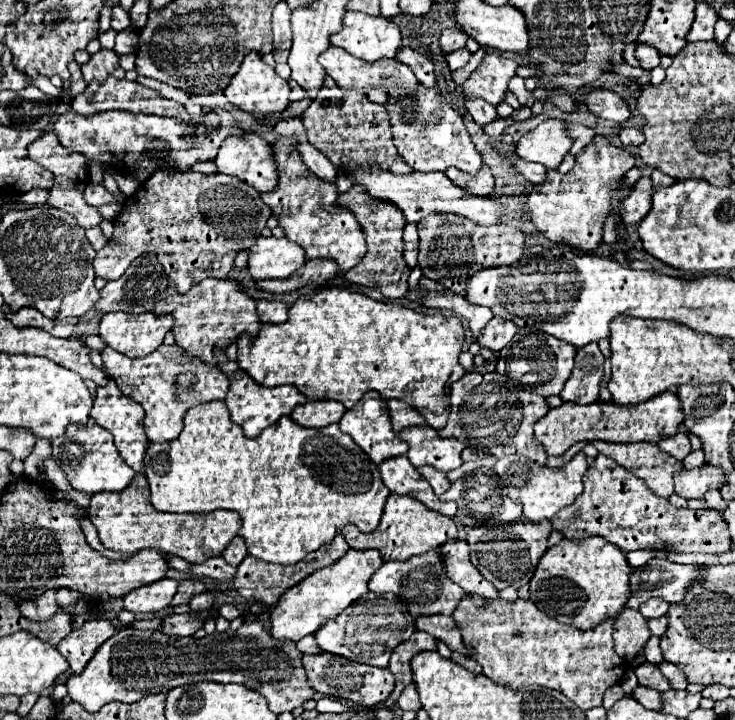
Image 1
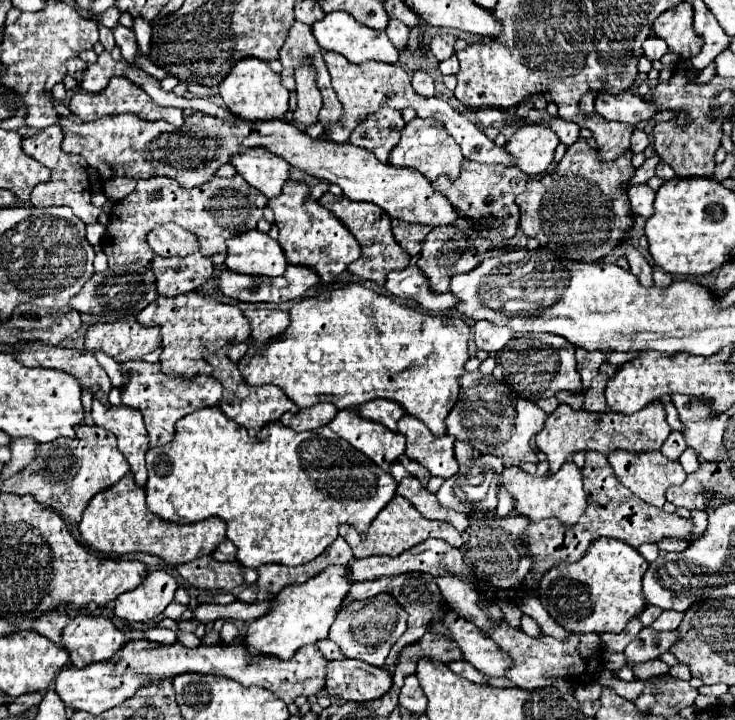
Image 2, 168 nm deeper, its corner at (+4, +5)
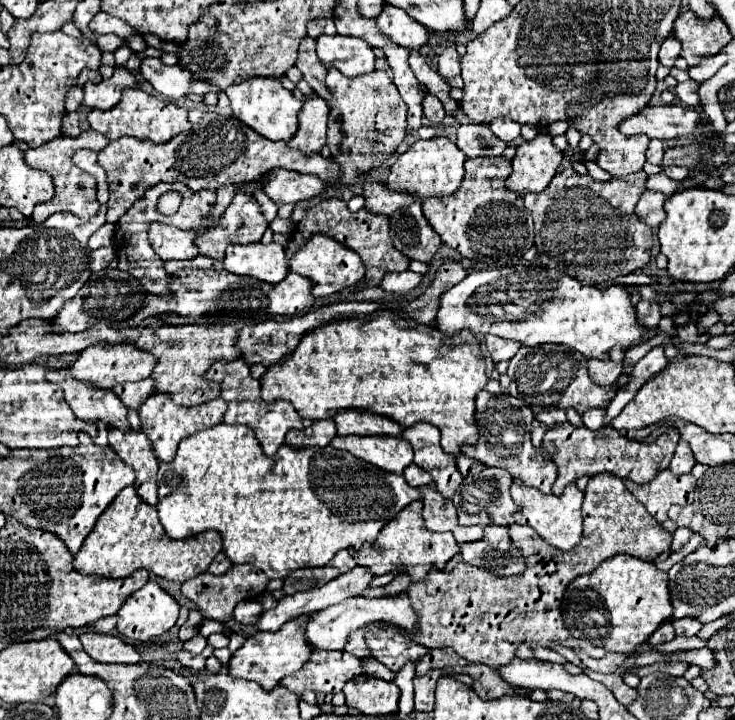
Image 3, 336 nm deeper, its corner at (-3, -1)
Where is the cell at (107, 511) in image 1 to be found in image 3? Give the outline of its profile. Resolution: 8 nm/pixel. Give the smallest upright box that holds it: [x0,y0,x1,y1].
[73,485,221,583]

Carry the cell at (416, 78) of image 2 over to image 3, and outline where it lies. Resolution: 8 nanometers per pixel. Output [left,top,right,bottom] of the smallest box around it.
[423,95,445,127]

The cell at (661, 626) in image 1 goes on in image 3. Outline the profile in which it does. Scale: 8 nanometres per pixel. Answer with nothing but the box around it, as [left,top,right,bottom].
[671,617,703,637]

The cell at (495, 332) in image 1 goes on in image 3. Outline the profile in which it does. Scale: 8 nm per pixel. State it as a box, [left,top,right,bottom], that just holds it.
[485,335,521,363]

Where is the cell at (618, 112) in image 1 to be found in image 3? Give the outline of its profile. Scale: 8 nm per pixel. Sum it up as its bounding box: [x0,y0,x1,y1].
[619,105,703,139]

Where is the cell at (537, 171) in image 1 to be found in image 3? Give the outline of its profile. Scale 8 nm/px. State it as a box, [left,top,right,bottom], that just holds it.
[327,69,407,185]

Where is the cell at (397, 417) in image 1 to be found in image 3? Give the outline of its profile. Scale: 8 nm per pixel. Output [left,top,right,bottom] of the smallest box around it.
[333,411,401,435]

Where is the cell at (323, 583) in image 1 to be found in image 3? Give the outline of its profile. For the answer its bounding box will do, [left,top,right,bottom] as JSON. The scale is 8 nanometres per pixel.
[227,617,311,691]

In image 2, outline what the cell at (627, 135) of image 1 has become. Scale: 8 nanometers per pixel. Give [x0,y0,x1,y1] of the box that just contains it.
[630,129,648,153]

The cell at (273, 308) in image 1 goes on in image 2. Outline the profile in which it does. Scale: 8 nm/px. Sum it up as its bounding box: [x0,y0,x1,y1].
[244,309,290,343]

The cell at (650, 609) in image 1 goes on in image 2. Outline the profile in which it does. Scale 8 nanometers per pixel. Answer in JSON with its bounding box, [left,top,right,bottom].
[638,605,662,627]

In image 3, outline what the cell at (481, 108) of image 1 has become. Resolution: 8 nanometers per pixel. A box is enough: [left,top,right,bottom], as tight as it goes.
[489,117,521,143]

